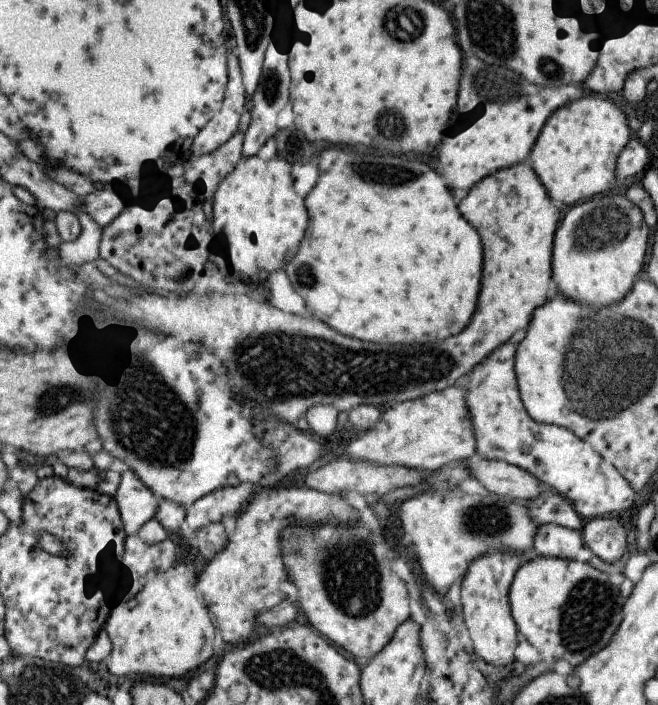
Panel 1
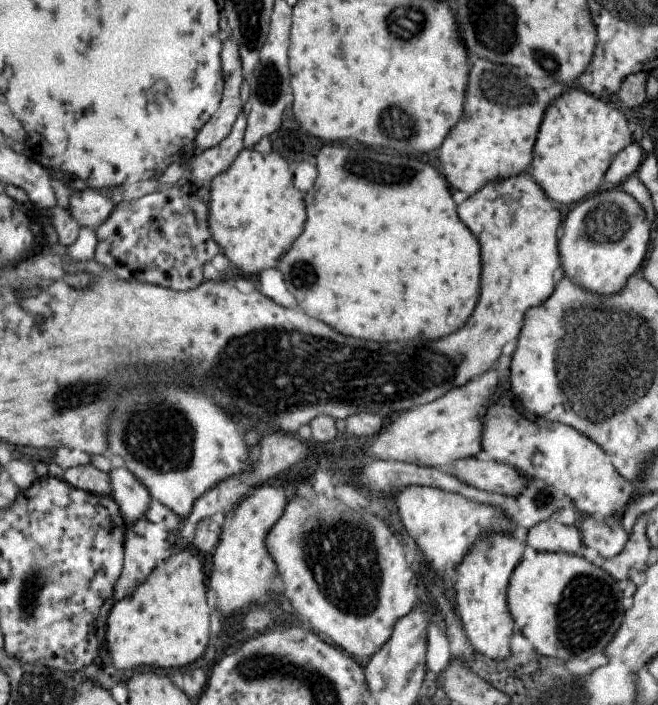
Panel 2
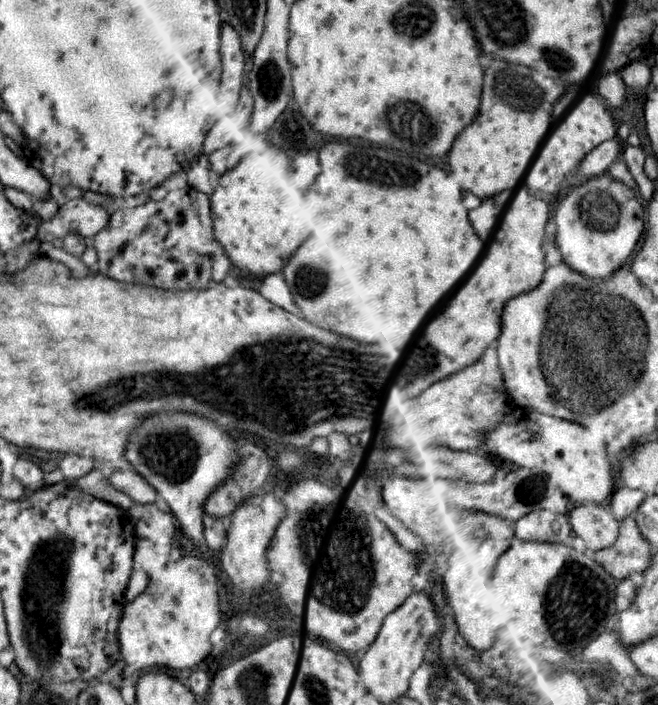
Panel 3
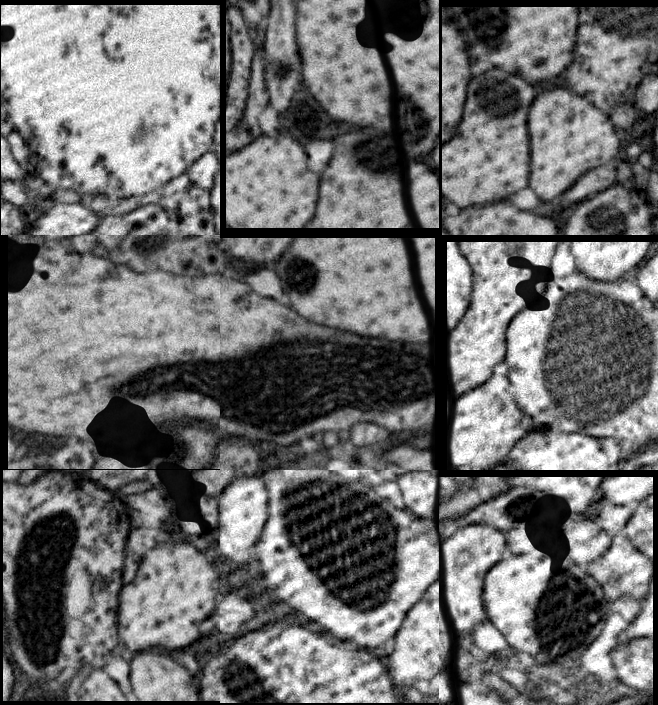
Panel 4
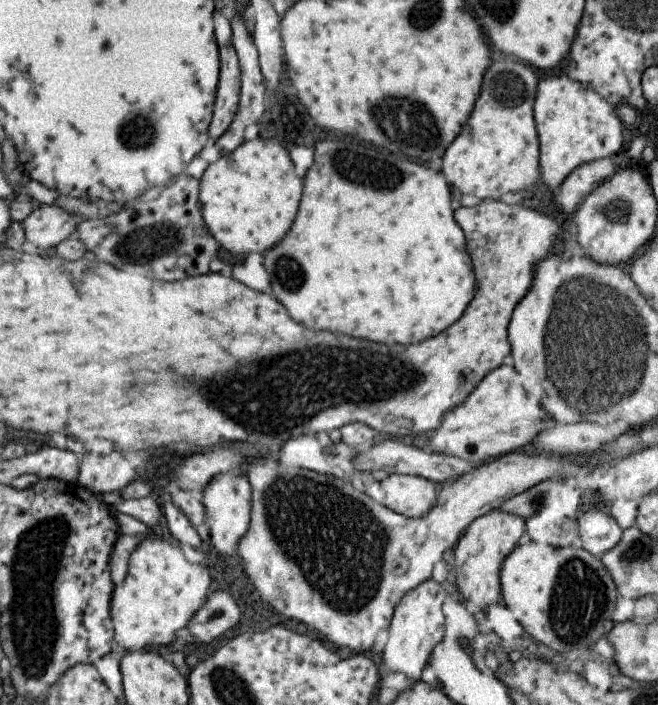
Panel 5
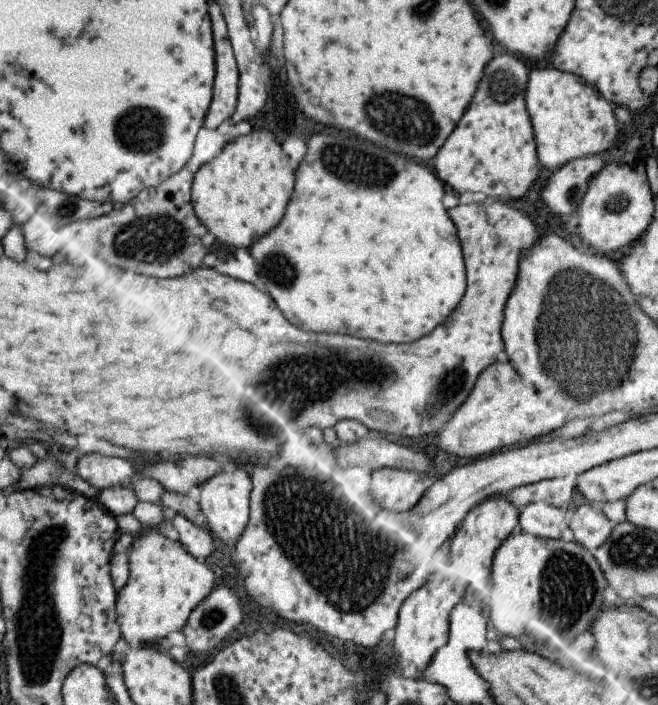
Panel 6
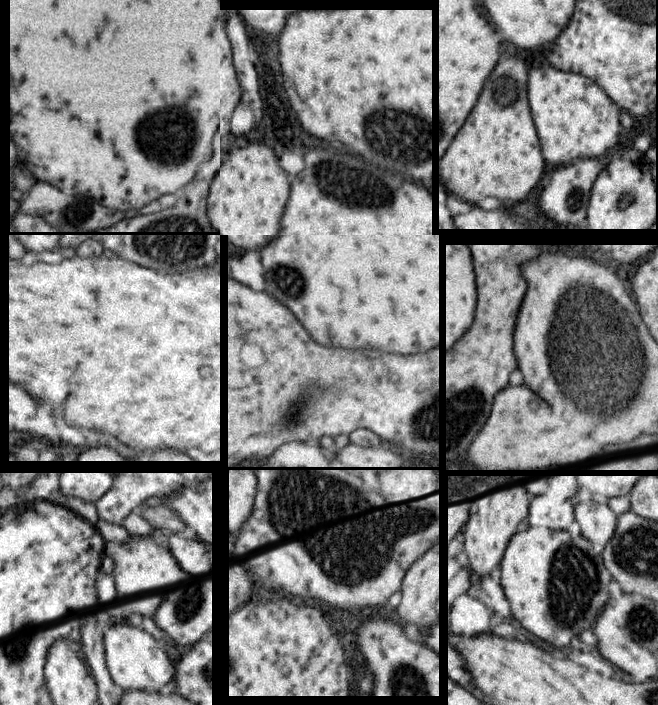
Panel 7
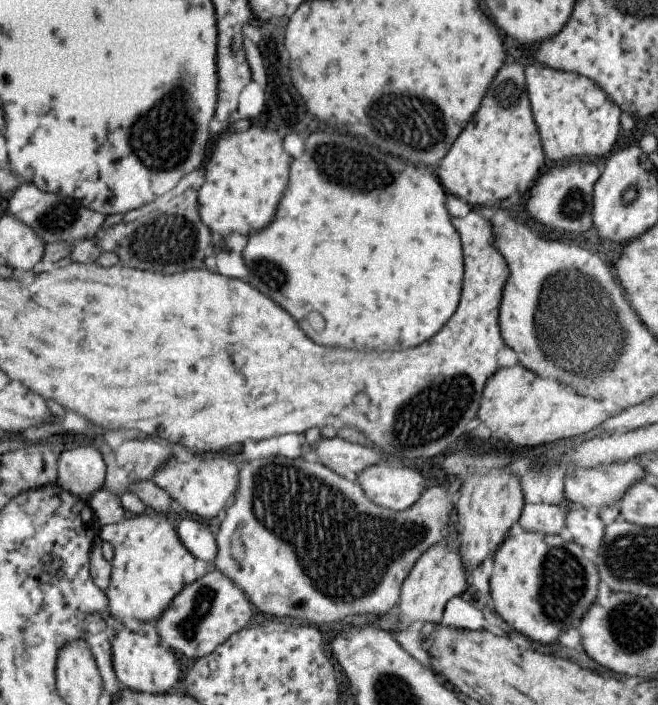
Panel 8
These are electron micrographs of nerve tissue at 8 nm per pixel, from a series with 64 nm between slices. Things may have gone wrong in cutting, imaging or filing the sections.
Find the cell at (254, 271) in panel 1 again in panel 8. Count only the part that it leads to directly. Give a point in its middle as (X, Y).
(247, 172)

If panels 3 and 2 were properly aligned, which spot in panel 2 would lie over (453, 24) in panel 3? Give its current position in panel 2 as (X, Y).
(448, 24)

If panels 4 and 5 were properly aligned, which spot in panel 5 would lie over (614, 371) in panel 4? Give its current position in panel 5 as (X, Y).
(615, 364)

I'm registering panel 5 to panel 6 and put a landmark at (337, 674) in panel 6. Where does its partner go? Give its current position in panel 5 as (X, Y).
(332, 670)

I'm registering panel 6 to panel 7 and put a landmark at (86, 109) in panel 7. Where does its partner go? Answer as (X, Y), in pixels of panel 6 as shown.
(71, 105)

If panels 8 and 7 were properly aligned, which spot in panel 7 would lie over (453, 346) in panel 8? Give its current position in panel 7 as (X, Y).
(462, 363)

